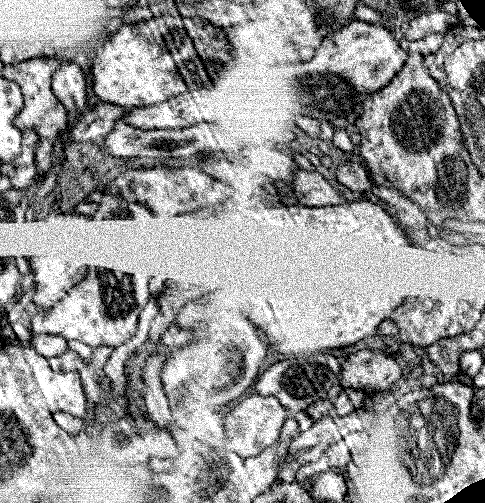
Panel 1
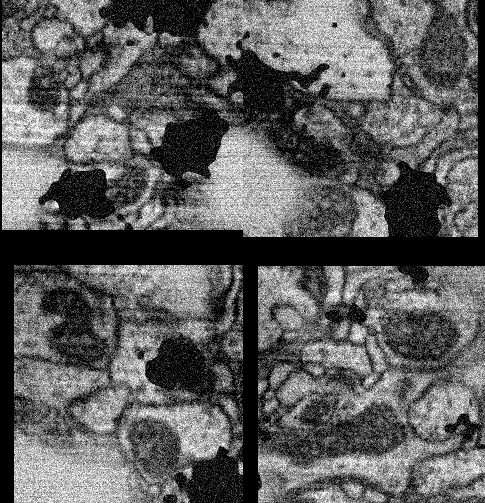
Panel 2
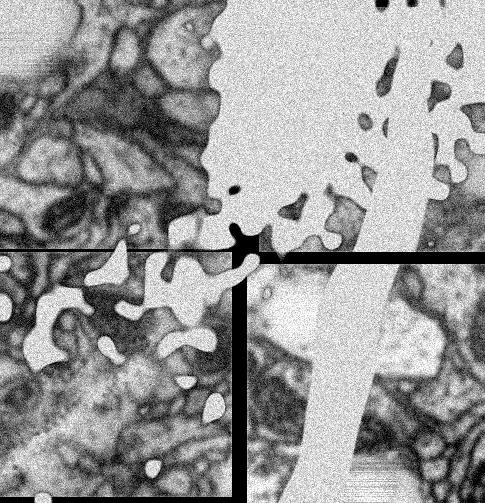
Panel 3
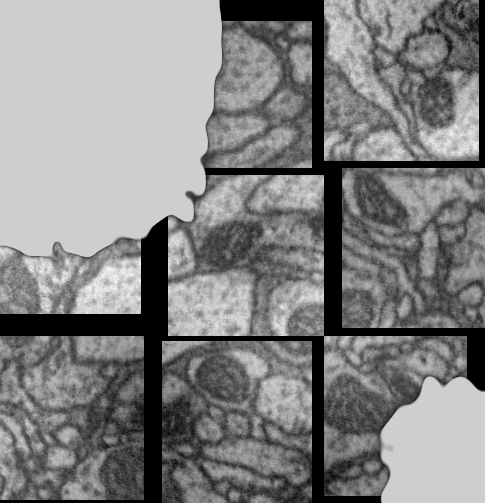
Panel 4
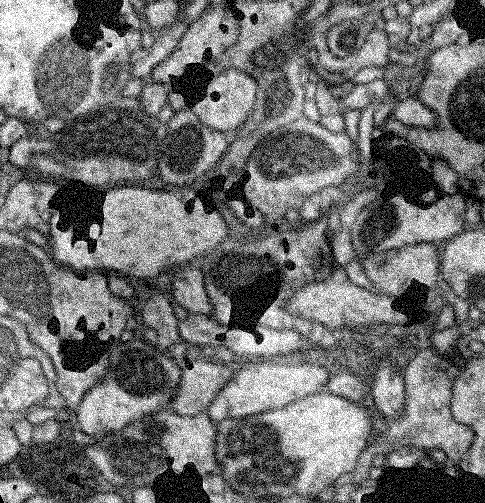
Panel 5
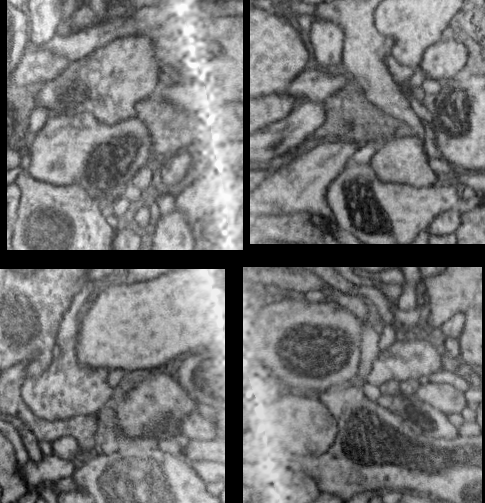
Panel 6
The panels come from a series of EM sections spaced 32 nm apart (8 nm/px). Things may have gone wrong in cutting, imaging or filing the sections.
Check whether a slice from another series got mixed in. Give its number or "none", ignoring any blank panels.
none

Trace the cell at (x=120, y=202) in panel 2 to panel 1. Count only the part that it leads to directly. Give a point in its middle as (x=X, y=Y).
(x=104, y=308)

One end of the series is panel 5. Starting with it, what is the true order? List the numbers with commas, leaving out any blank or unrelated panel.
5, 3, 2, 4, 6, 1

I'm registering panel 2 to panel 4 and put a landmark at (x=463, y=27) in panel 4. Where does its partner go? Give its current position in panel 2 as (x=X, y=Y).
(x=16, y=12)

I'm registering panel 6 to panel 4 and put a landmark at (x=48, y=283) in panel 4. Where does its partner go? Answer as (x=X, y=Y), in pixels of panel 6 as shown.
(x=48, y=309)

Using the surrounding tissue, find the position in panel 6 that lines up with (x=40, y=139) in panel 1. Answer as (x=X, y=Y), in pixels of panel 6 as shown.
(x=377, y=66)

